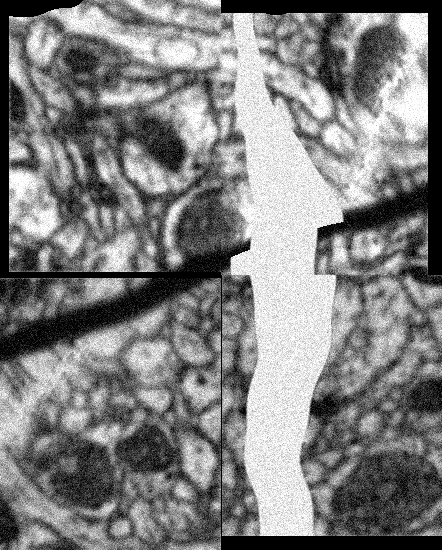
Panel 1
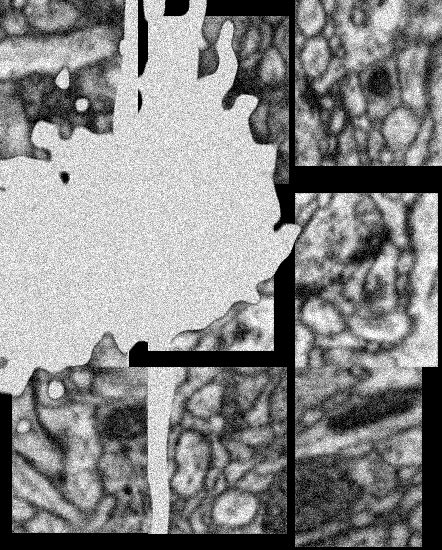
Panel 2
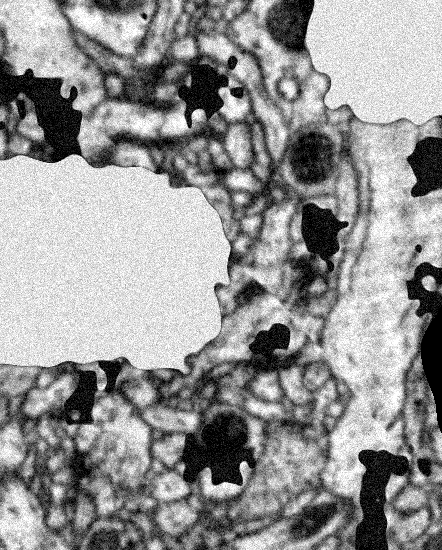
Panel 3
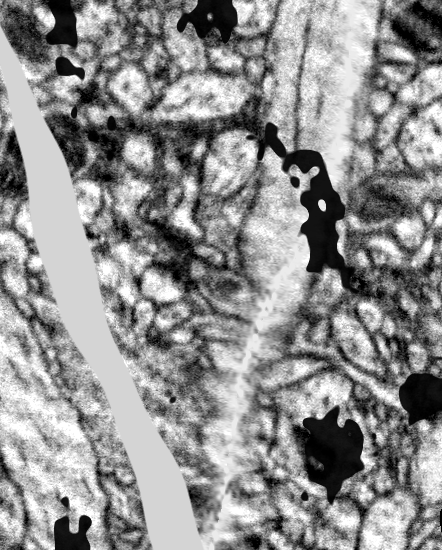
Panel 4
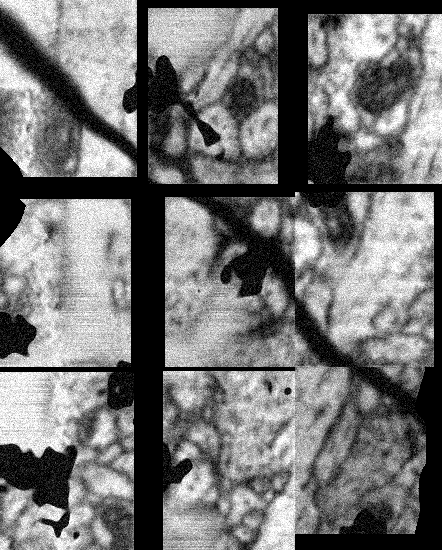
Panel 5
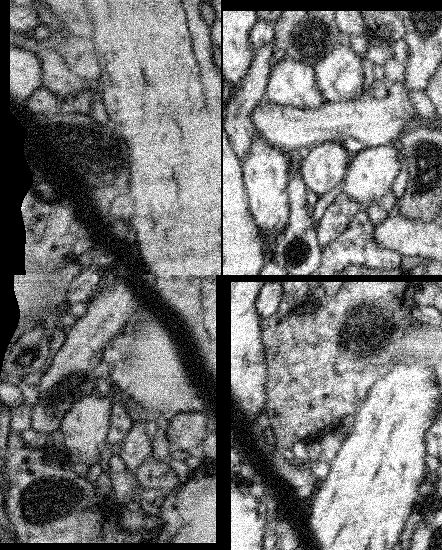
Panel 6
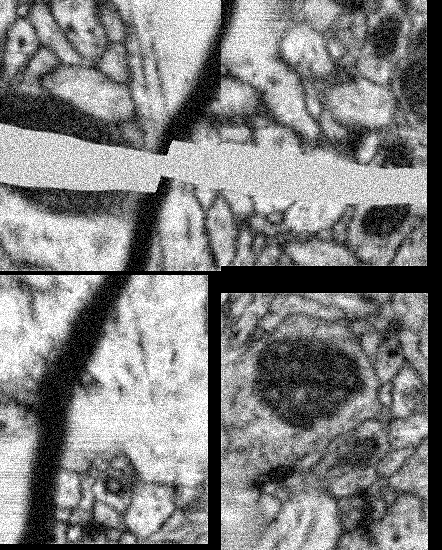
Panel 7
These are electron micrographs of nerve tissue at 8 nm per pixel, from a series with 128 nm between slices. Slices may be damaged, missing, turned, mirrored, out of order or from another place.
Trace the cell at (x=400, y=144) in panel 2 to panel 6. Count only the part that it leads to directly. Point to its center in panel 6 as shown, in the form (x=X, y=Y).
(x=372, y=171)

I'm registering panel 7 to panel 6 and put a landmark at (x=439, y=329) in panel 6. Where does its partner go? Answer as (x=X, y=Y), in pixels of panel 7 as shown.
(x=378, y=397)

